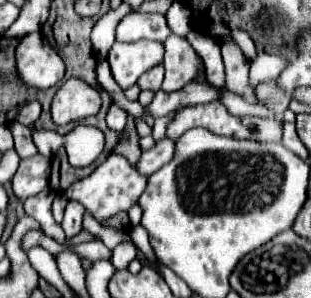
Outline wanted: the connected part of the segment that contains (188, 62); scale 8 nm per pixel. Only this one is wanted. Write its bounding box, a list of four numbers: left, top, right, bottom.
[161,36,203,92]

